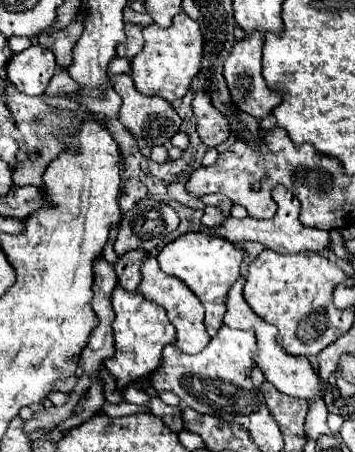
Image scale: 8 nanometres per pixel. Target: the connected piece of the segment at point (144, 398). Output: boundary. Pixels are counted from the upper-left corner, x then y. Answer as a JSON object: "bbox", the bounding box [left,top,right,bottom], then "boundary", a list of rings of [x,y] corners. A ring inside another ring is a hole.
{"bbox":[122,386,148,404],"boundary":[[[128,386],[126,390],[122,390],[122,396],[124,396],[124,400],[128,400],[128,402],[132,402],[132,404],[144,404],[144,402],[148,402],[148,394],[144,392],[144,390],[140,390],[140,388],[136,388],[136,386]]]}

